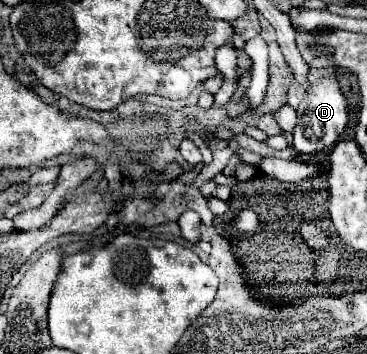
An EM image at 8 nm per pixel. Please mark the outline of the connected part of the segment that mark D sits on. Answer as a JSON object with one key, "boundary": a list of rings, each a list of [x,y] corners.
{"boundary":[[[324,77],[322,81],[310,85],[308,91],[304,93],[296,113],[298,113],[298,123],[296,123],[294,133],[292,133],[292,147],[302,155],[316,153],[316,151],[322,151],[322,149],[330,149],[336,143],[338,135],[344,131],[346,121],[348,121],[346,99],[340,93],[338,81],[332,79],[332,77]]]}

